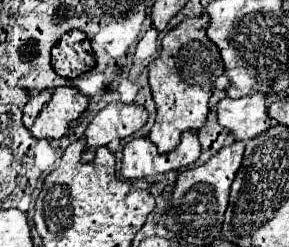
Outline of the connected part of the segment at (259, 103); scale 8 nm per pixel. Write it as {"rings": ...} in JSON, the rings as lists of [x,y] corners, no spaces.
{"rings":[[[262,94],[244,96],[240,100],[224,98],[218,102],[218,122],[234,140],[252,140],[272,126],[266,98]]]}

